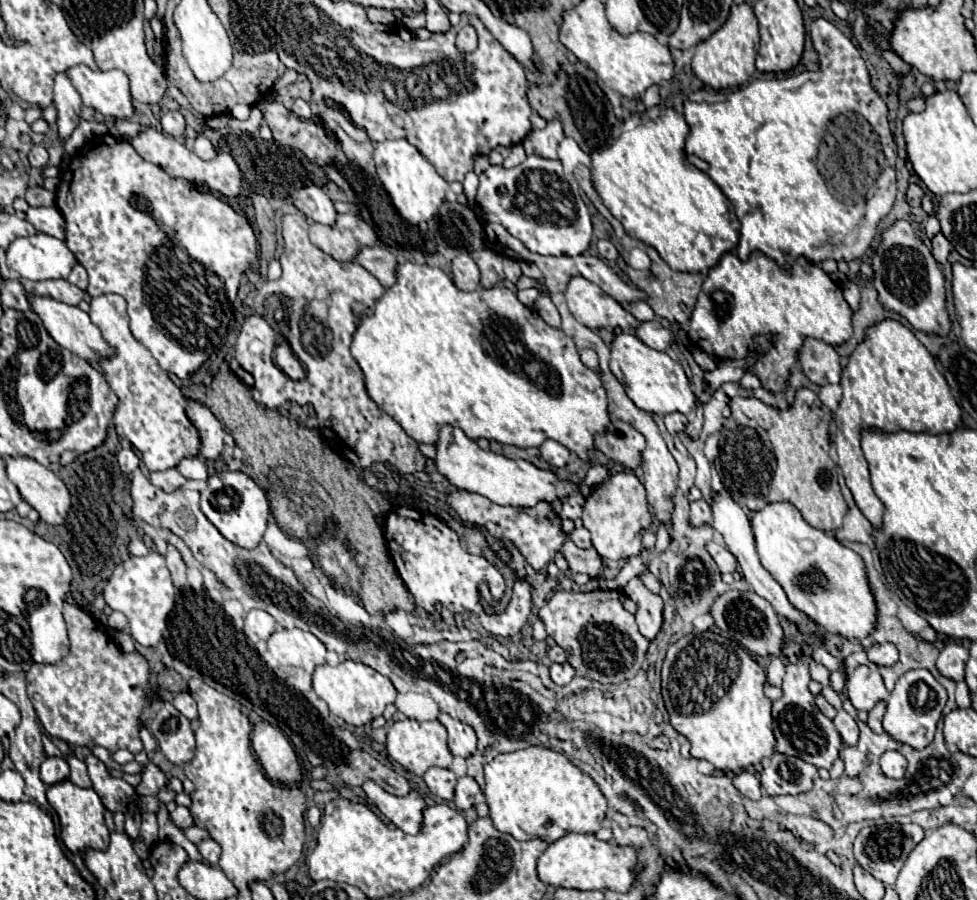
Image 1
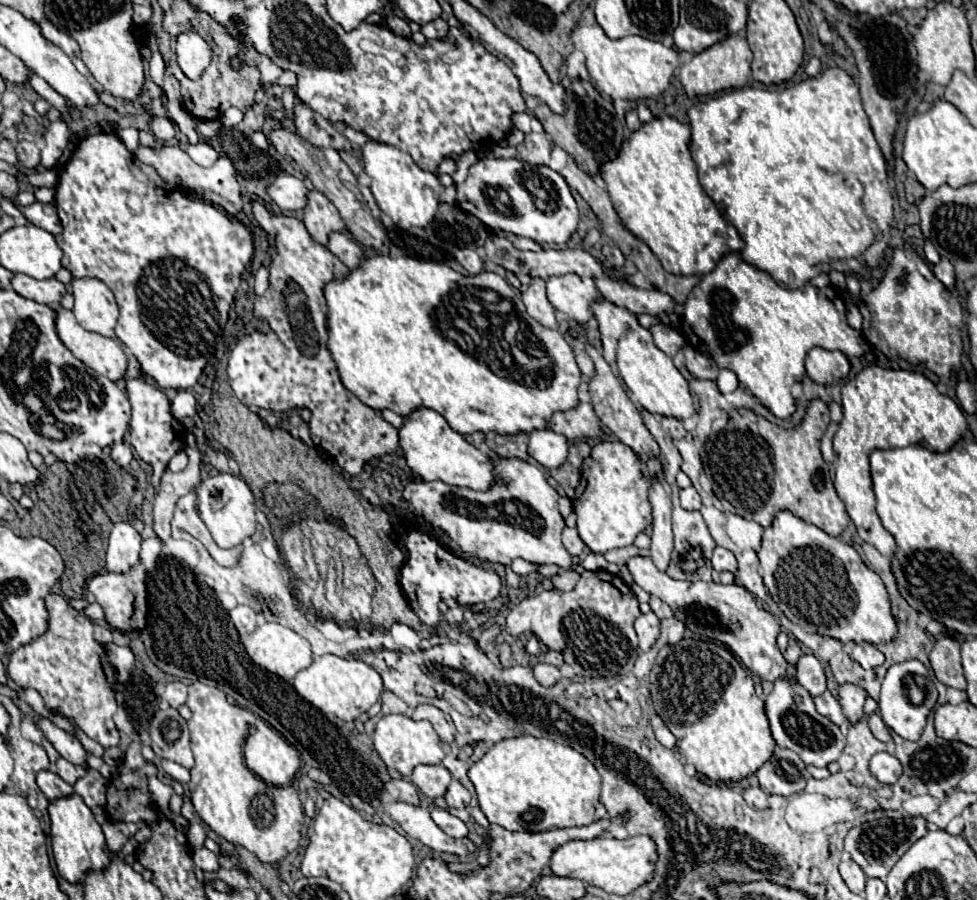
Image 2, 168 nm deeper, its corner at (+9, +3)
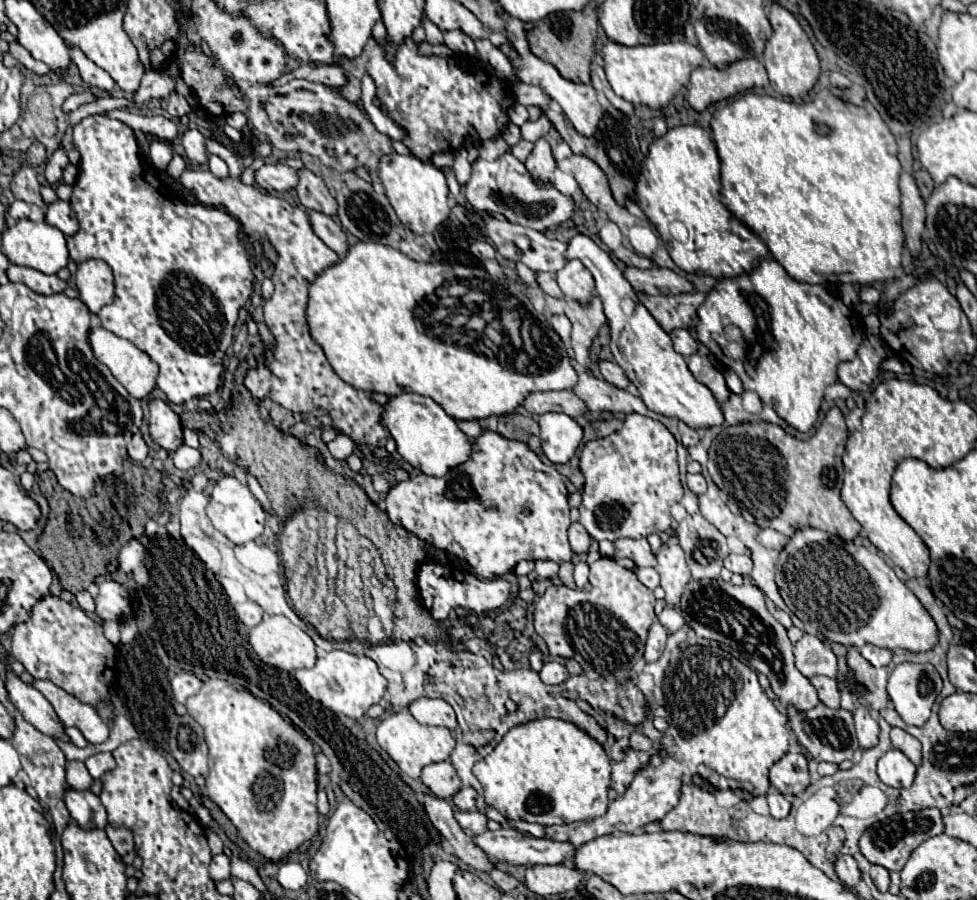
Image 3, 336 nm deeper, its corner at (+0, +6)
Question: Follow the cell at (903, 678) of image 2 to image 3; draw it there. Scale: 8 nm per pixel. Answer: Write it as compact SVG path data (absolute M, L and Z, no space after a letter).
M902 662L888 678L888 696L900 718L910 726L928 722L940 690L942 678L932 664Z

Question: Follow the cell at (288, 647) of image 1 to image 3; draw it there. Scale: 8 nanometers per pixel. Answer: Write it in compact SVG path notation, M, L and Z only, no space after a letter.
M268 616L256 628L248 628L248 626L246 628L250 646L262 662L276 666L280 670L286 670L286 672L294 672L298 668L312 668L316 664L316 644L304 630L292 624L286 616Z

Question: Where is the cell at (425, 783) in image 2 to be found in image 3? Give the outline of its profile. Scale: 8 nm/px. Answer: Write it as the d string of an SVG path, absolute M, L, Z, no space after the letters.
M448 760L424 766L420 780L438 798L450 798L450 796L454 796L462 788L462 782L460 782L458 774L456 774L454 766Z

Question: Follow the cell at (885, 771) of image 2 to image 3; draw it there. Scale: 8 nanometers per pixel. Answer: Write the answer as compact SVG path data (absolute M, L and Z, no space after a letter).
M888 750L878 760L878 776L886 786L908 788L914 782L914 774L916 766L900 750Z

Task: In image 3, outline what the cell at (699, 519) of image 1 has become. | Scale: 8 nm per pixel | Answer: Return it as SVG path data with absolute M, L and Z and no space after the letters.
M688 474L686 482L688 482L688 488L690 488L696 496L700 496L700 494L706 492L706 480L704 480L702 474Z

